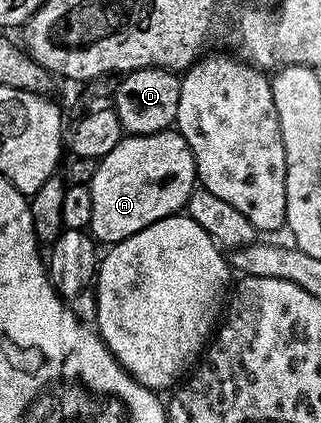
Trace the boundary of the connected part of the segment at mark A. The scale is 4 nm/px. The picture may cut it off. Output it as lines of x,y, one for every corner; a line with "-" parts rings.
176,128
151,135
125,135
121,142
97,163
95,175
89,181
91,191
91,223
88,232
106,246
116,245
164,217
180,214
188,206
189,197
198,184
197,164
187,139

